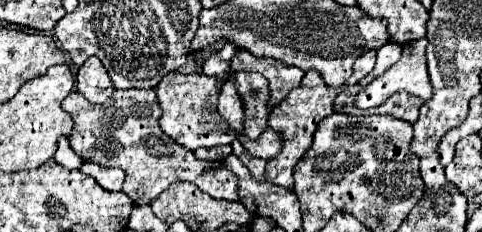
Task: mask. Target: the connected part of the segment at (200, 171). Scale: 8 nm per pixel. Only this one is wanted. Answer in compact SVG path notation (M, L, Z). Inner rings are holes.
M73 90L65 100L63 100L65 112L69 112L75 120L73 132L69 136L71 148L83 158L91 160L103 166L117 166L125 170L127 178L123 182L123 192L133 200L135 206L145 206L151 200L155 200L169 184L173 182L193 182L199 190L209 194L211 198L223 198L223 200L237 200L237 178L221 162L209 162L209 160L199 160L193 156L191 150L185 150L183 146L177 146L163 130L159 128L159 102L155 90L115 90L109 102L105 104L91 104L85 100L85 96L77 90Z

